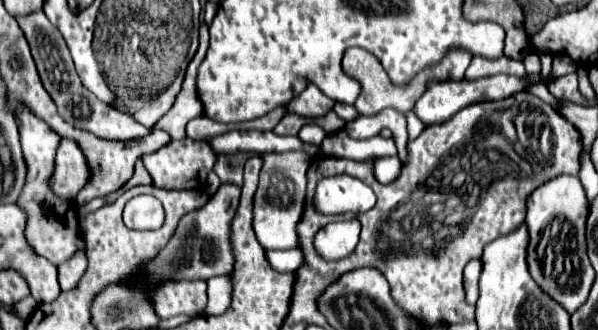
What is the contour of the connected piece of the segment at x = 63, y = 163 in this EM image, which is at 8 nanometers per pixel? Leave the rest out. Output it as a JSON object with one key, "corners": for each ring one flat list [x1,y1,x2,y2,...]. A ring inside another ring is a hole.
{"corners":[[63,138,55,158,55,178,51,178,55,194,75,200,75,196,89,182,89,178,91,178,91,168,79,144,75,140]]}

